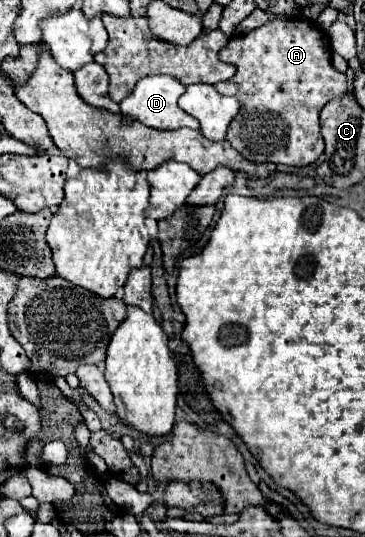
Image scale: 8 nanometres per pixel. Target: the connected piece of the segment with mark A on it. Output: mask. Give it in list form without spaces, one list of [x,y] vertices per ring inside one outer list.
[[[296,17],[296,19],[288,19],[288,21],[282,21],[282,19],[274,19],[274,21],[268,21],[266,25],[246,33],[246,35],[238,35],[238,37],[232,37],[230,43],[220,51],[220,59],[224,59],[226,63],[232,63],[236,65],[236,75],[228,81],[222,81],[222,83],[216,83],[214,87],[224,93],[224,95],[234,95],[240,103],[242,103],[242,109],[240,113],[234,117],[232,125],[228,127],[228,141],[232,141],[232,145],[236,145],[236,149],[240,149],[240,153],[244,153],[244,157],[248,157],[250,161],[256,161],[256,163],[264,163],[264,161],[270,161],[270,163],[284,163],[284,165],[294,165],[294,167],[304,167],[304,165],[310,165],[314,163],[322,153],[324,153],[324,139],[320,135],[320,123],[318,123],[318,115],[322,111],[322,107],[332,99],[332,97],[340,97],[346,93],[346,75],[344,73],[338,73],[332,63],[330,63],[330,43],[328,43],[328,35],[312,21],[308,19],[302,19],[302,17]]]

